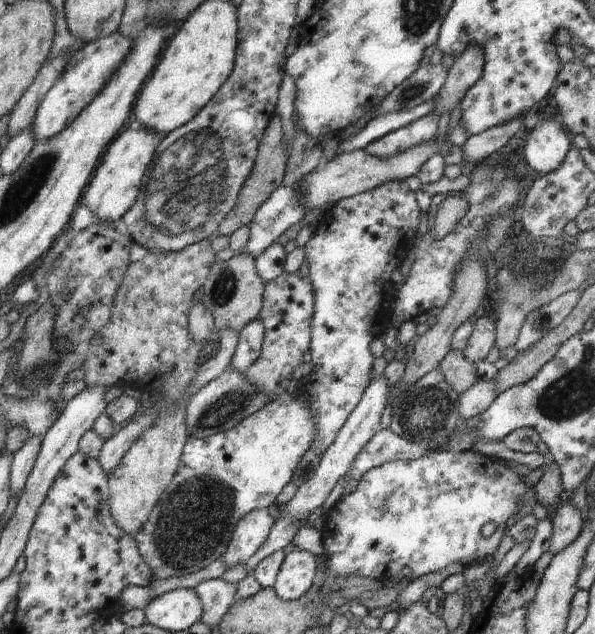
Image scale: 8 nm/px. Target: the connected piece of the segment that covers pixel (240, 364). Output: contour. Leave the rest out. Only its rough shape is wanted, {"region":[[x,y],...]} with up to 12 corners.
{"region":[[252,320],[240,331],[229,368],[247,373],[263,353],[264,326]]}

